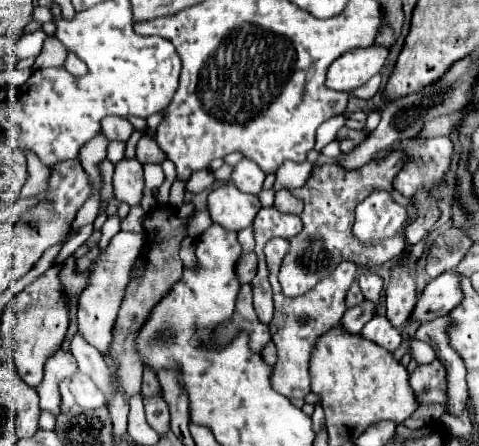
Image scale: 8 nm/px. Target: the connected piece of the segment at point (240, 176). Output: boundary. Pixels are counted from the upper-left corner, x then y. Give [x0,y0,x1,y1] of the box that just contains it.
[232,159,266,193]

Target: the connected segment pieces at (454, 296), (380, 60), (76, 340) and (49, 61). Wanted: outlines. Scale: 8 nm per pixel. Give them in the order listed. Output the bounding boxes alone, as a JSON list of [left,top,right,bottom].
[[410,273,462,323],[326,47,388,93],[70,333,112,397],[34,37,68,69]]

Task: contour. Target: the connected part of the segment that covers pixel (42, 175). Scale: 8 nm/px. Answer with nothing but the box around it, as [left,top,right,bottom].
[24,151,50,195]

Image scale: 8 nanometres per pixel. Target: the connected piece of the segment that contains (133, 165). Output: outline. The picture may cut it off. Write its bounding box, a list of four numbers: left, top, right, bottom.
[114,159,144,207]

